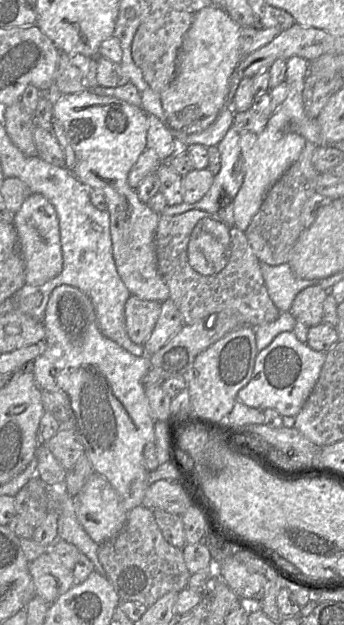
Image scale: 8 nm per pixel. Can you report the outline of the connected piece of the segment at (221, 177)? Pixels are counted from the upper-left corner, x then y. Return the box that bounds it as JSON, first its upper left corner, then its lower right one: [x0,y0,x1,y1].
[160,126,244,216]

